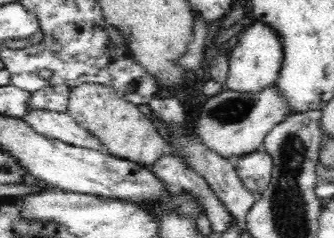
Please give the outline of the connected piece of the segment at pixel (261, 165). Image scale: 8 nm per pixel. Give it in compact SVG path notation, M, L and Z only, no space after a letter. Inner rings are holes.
M263 148L242 155L236 165L237 174L242 180L243 186L260 195L272 179L273 163L271 155Z

